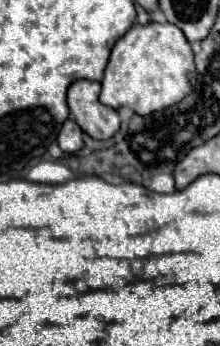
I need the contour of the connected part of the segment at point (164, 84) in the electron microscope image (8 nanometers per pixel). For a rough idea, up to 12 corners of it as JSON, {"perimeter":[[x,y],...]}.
{"perimeter":[[133,24],[99,100],[147,116],[191,92],[175,24]]}

